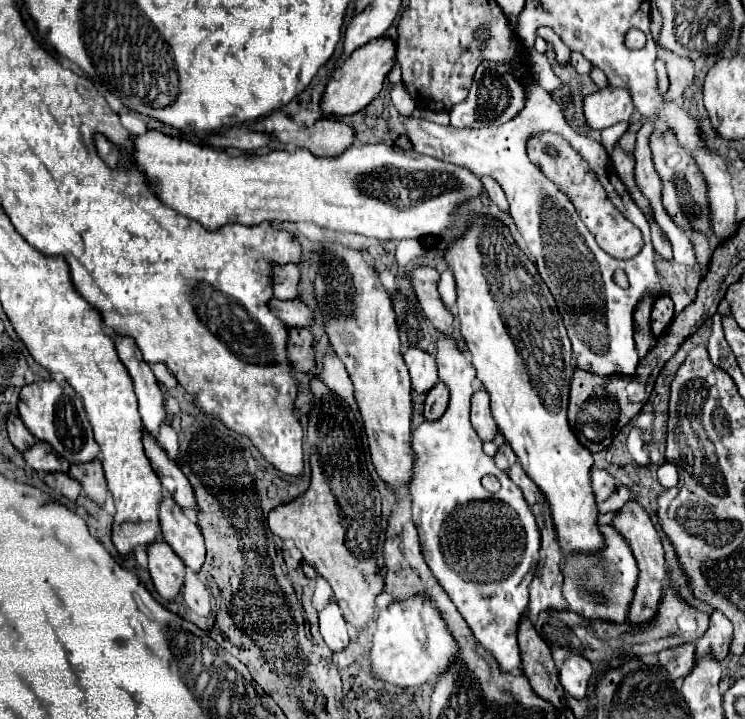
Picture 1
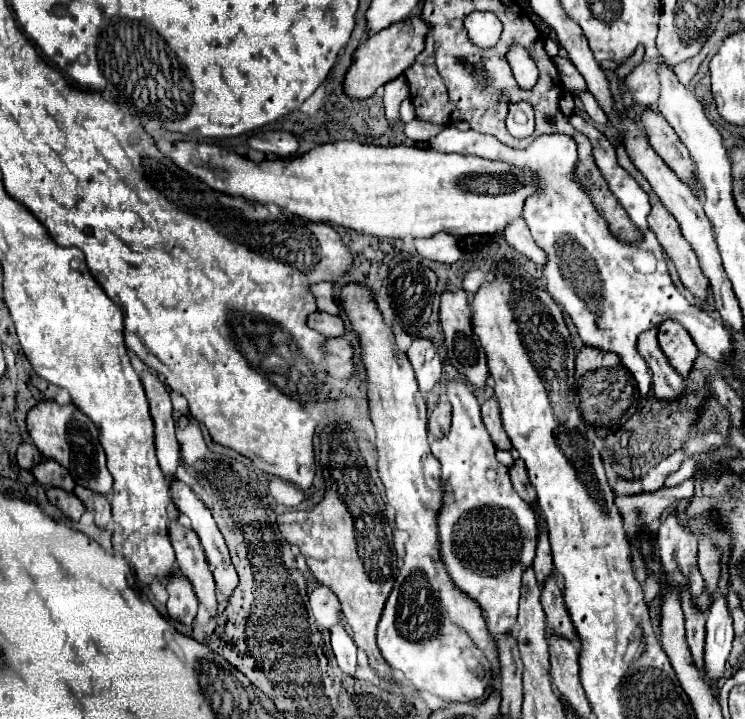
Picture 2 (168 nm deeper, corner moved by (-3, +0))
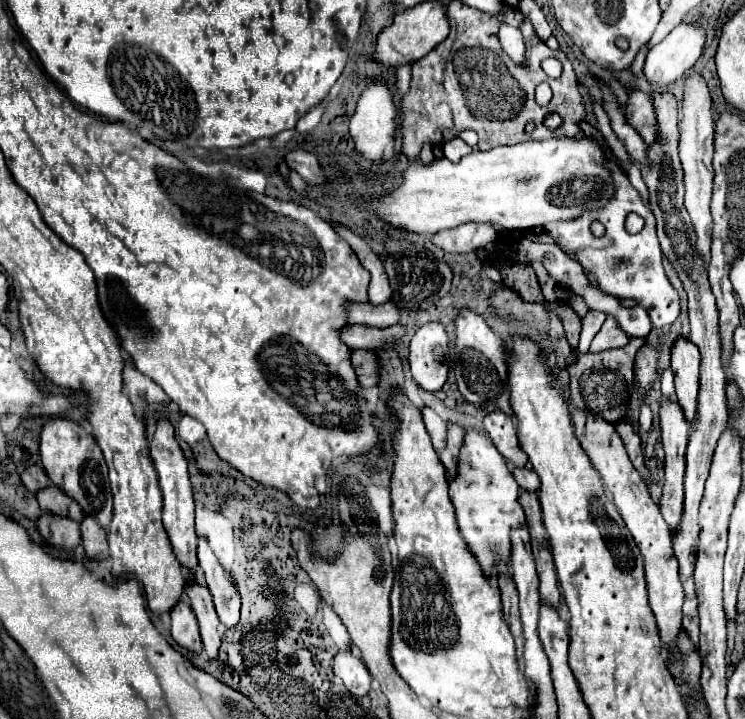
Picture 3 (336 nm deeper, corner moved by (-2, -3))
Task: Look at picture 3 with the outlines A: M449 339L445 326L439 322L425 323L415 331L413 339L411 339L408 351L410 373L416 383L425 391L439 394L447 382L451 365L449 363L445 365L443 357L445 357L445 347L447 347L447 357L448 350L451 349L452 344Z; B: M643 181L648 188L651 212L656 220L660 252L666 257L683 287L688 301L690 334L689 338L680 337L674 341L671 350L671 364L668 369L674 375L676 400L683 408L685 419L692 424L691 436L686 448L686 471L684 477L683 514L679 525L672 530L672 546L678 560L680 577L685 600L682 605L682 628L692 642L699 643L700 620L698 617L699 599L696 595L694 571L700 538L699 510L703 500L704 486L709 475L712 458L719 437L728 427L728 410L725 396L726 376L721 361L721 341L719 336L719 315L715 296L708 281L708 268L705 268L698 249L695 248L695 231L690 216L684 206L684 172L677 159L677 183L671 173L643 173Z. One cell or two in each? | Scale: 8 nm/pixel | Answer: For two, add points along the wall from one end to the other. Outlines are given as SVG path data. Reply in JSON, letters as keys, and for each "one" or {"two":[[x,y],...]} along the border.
{"A":"one","B":{"two":[[688,340],[697,347],[700,355],[697,412],[696,419],[691,423]]}}

